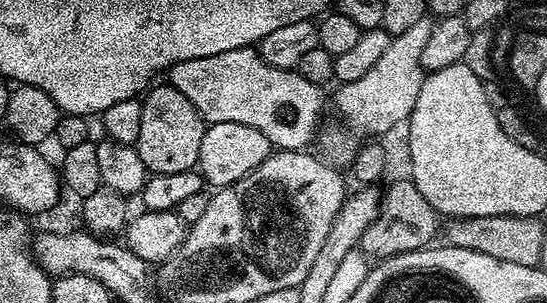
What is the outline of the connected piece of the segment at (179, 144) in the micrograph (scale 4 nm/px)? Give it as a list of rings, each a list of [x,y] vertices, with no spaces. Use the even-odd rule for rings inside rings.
[[[170,84],[153,85],[143,95],[142,124],[138,127],[138,140],[135,148],[138,156],[142,156],[142,164],[146,164],[149,175],[186,172],[193,169],[200,161],[202,136],[206,123],[198,108],[178,92]]]

